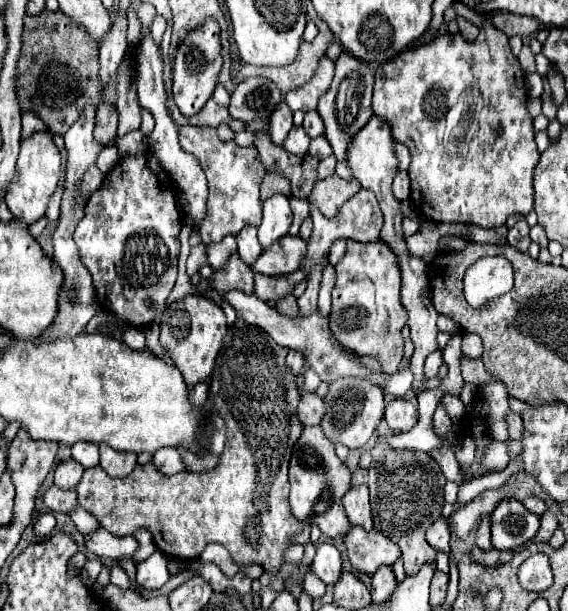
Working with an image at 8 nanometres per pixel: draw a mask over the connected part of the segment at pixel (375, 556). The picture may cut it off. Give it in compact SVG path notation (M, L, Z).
M353 526L343 542L353 568L363 574L375 574L381 566L393 566L401 558L401 548L377 530L365 532Z

